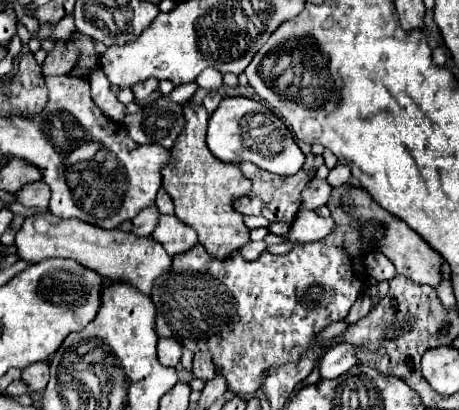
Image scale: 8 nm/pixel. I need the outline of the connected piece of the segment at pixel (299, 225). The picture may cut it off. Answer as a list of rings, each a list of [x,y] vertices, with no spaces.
[[[300,211],[286,237],[296,243],[310,243],[328,237],[334,229],[336,223],[332,217],[320,217],[314,211]]]

